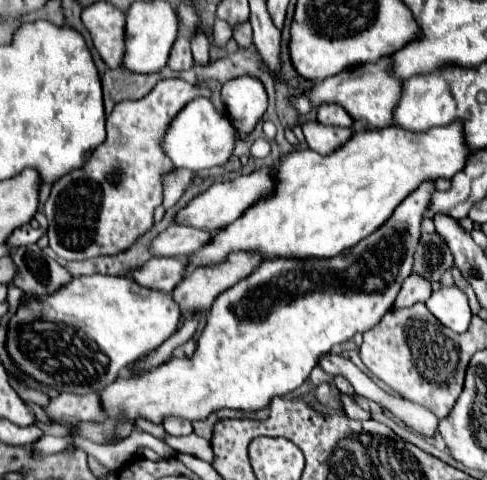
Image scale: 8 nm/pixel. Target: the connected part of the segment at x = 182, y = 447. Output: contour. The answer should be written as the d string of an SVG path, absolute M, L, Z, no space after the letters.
M189 434L189 436L179 436L179 438L173 438L173 436L167 436L165 440L175 452L183 452L183 454L193 454L205 462L213 462L215 460L215 454L213 454L213 448L211 444L197 436L197 434Z

